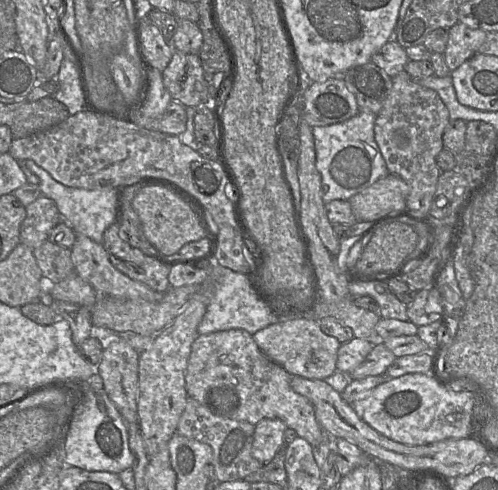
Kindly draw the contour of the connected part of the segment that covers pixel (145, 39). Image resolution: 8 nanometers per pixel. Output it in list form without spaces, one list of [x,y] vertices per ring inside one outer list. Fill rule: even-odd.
[[[144,15],[141,20],[140,38],[143,53],[149,65],[163,71],[170,63],[174,49],[147,15]]]

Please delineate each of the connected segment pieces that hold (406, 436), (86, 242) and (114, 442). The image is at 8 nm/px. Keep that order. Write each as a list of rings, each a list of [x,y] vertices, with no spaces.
[[[410,373],[380,384],[365,398],[351,405],[363,421],[384,436],[407,445],[426,445],[446,439],[468,438],[473,395],[443,388],[428,373]]]
[[[76,233],[75,241],[70,249],[72,251],[74,272],[76,272],[84,281],[89,283],[99,296],[144,299],[151,302],[159,301],[163,297],[164,293],[155,291],[147,285],[131,279],[116,269],[111,263],[102,242],[95,242],[86,235]]]
[[[99,374],[88,381],[89,390],[77,410],[70,432],[62,447],[62,462],[87,471],[107,471],[119,474],[133,466],[133,455],[129,448],[127,424],[104,390]]]

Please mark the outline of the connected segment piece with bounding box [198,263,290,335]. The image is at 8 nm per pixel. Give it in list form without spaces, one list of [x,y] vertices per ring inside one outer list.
[[[218,263],[211,264],[210,271],[211,299],[207,311],[198,326],[199,335],[212,332],[242,329],[254,335],[259,330],[277,322],[289,320],[283,314],[275,314],[255,295],[248,277]]]

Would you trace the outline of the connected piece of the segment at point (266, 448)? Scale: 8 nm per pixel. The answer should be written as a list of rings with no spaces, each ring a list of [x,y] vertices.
[[[263,419],[255,424],[251,453],[262,464],[267,464],[275,457],[284,443],[287,425],[280,419]]]

